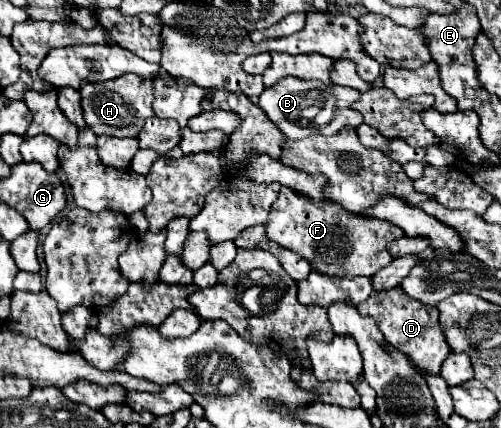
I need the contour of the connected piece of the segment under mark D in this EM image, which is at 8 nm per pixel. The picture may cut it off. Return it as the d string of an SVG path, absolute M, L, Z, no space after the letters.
M395 288L395 290L385 290L385 292L373 292L363 304L359 304L359 312L373 316L379 330L383 332L385 340L391 346L395 346L397 350L401 350L403 354L407 354L407 358L415 366L419 366L423 370L431 370L431 374L441 372L443 358L447 358L451 348L443 336L437 308L423 306L421 302L407 298L403 294L403 290Z

